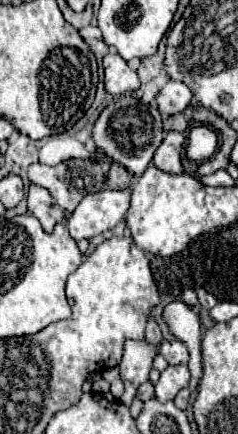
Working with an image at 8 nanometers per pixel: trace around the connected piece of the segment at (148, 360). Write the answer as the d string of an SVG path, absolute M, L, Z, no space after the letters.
M126 342L124 358L120 362L120 376L124 382L124 394L120 400L130 406L136 398L138 386L148 380L148 374L152 370L152 360L156 356L156 348L146 342Z

